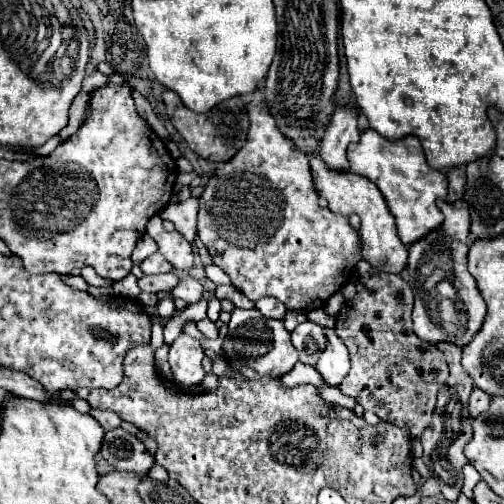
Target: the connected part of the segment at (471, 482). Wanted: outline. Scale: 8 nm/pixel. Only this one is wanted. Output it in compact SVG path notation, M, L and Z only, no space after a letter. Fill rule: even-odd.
M466 463L466 467L462 469L462 473L464 473L464 487L462 487L462 493L472 499L472 489L474 489L474 485L480 481L480 475L478 475L478 471L476 471L470 463Z

